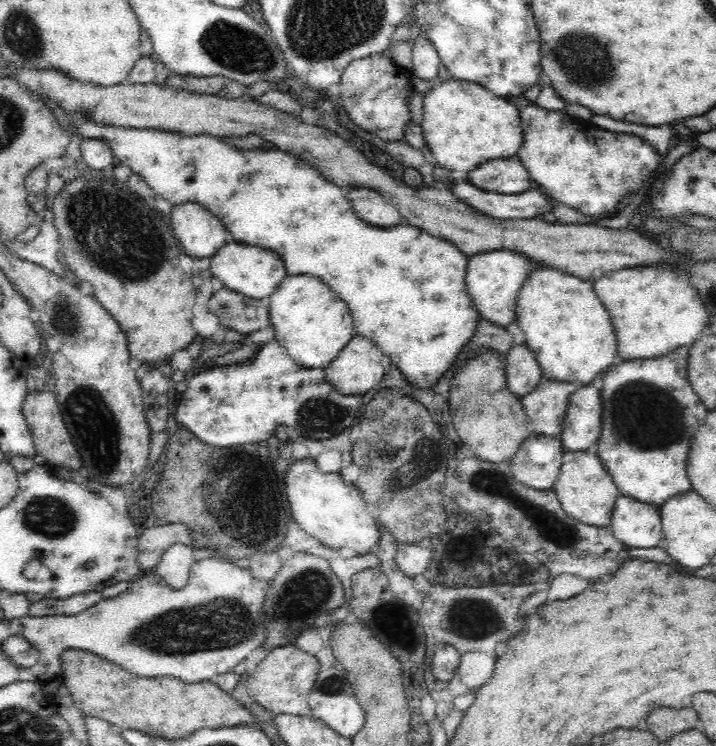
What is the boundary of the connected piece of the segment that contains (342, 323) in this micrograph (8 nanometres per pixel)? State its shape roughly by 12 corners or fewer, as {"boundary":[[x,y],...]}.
{"boundary":[[286,275],[269,297],[275,340],[326,368],[356,335],[318,277]]}

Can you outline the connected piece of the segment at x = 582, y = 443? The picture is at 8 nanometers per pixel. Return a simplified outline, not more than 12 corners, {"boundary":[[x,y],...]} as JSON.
{"boundary":[[592,385],[570,396],[565,451],[586,451],[601,434],[601,397]]}

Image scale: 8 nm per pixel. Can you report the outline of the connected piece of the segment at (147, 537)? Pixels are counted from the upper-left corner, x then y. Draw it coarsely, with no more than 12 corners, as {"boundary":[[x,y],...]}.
{"boundary":[[182,523],[146,528],[138,537],[142,570],[159,563],[174,543],[192,546]]}

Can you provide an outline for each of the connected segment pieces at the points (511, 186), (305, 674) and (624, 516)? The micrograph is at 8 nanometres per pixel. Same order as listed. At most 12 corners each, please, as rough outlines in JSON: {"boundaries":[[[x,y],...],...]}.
{"boundaries":[[[512,157],[467,173],[474,186],[498,194],[530,190],[526,167]],[[294,645],[276,647],[247,674],[251,701],[312,717],[321,667]],[[619,495],[611,529],[623,545],[663,538],[658,505]]]}

